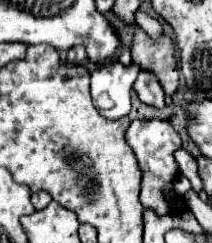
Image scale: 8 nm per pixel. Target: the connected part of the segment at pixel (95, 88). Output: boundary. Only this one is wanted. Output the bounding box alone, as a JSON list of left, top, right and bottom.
[91,61,139,119]

